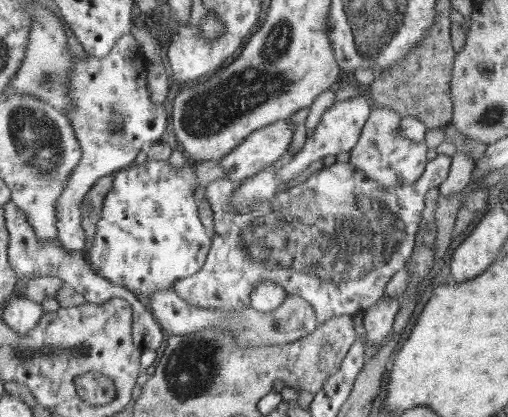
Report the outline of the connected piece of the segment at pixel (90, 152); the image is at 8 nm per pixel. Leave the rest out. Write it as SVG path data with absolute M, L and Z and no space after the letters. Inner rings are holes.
M129 33L122 36L114 46L114 50L103 59L99 57L88 56L86 59L74 57L74 67L70 72L72 78L72 112L67 116L72 120L73 128L82 144L83 156L79 166L69 176L63 197L58 202L58 238L63 243L63 248L67 251L83 252L87 246L87 236L81 226L83 222L83 199L94 187L99 179L111 173L117 173L126 169L135 163L135 158L143 150L145 144L150 144L154 149L159 146L161 136L167 130L167 112L161 104L151 100L151 92L147 86L147 68L151 64L150 59L143 52L142 44L135 38L135 35Z

